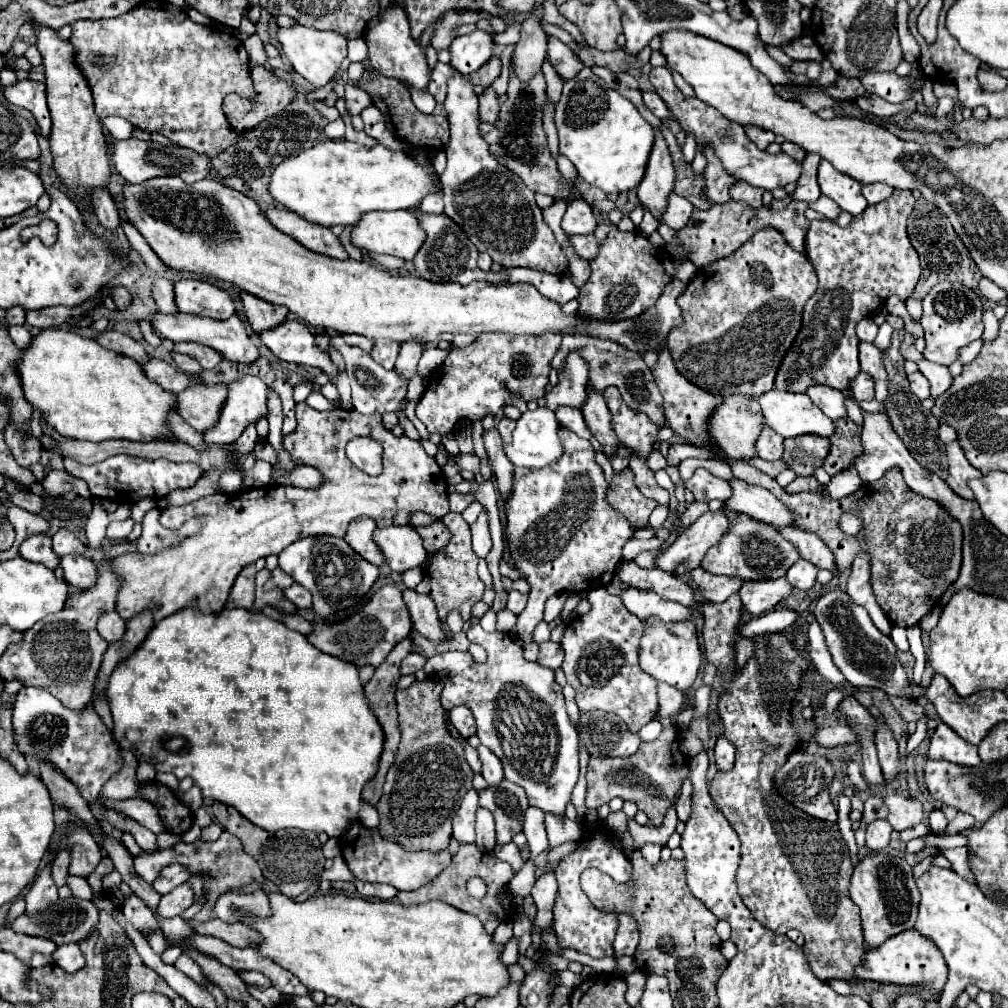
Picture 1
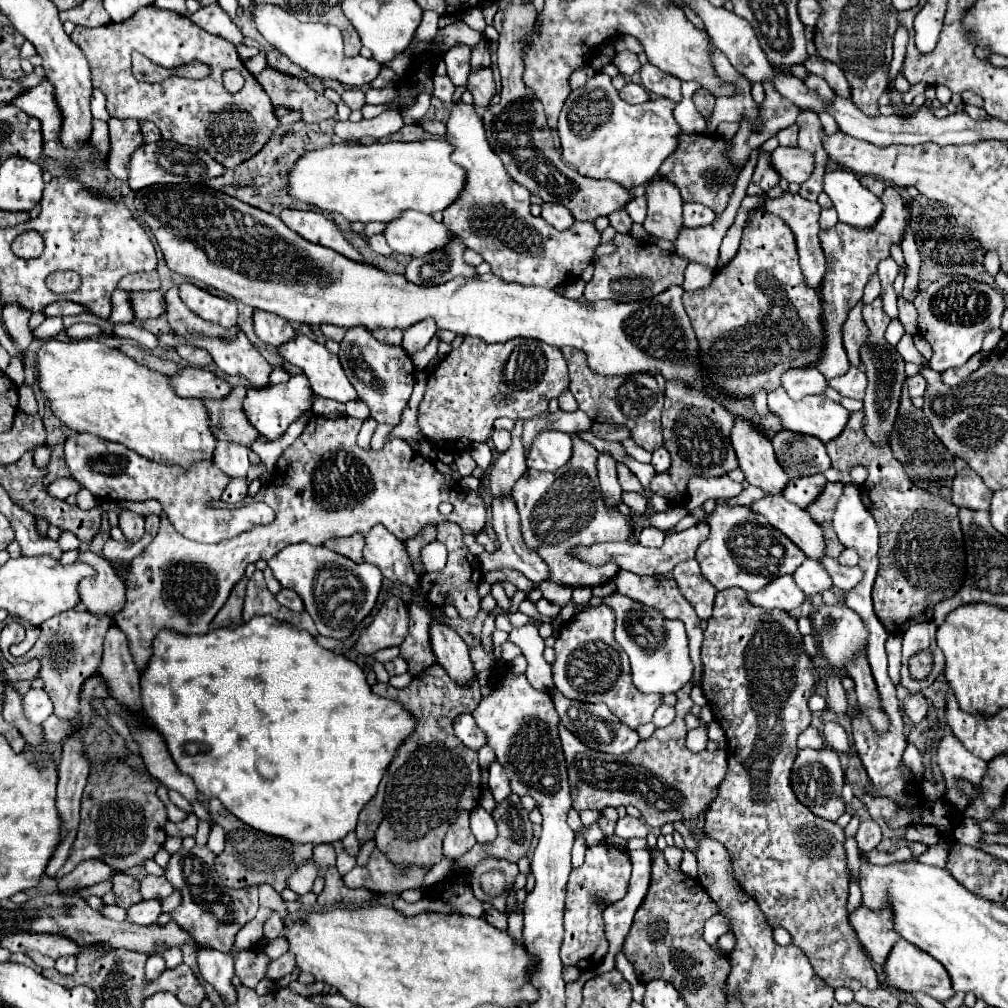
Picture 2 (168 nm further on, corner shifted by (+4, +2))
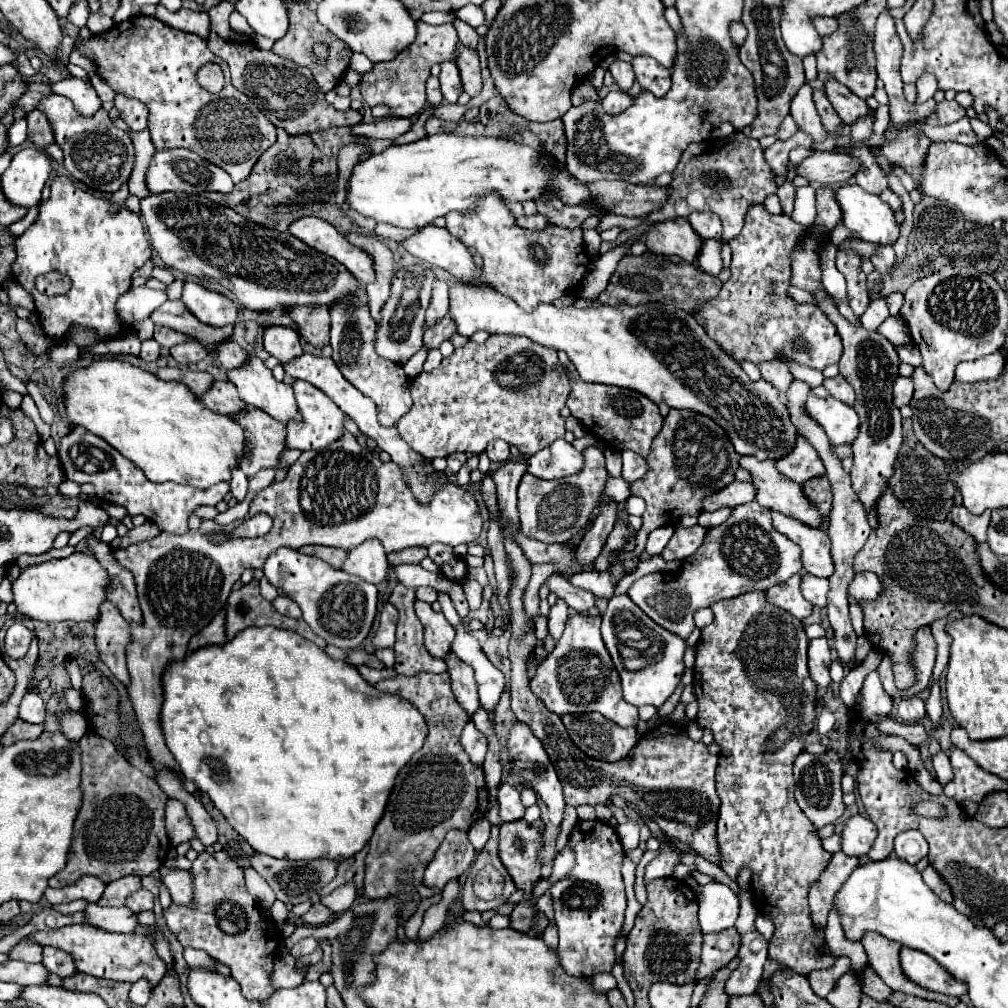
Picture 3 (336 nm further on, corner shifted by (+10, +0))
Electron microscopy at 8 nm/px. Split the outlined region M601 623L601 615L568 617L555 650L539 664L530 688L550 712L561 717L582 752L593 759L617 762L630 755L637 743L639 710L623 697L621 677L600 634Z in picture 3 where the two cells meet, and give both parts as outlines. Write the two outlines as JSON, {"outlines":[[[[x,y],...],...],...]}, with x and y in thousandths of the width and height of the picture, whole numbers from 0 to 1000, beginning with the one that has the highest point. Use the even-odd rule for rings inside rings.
{"outlines":[[[[572,608],[563,612],[557,633],[552,636],[551,645],[533,663],[533,668],[526,675],[526,683],[530,689],[541,698],[546,706],[551,706],[557,711],[563,707],[594,706],[609,718],[618,722],[631,721],[635,716],[633,701],[624,698],[618,691],[616,672],[608,660],[608,655],[595,629],[597,611],[575,610]]],[[[594,706],[563,707],[557,710],[557,715],[559,715],[567,736],[588,753],[612,756],[612,754],[617,754],[625,749],[632,737],[631,721],[618,722]]]]}

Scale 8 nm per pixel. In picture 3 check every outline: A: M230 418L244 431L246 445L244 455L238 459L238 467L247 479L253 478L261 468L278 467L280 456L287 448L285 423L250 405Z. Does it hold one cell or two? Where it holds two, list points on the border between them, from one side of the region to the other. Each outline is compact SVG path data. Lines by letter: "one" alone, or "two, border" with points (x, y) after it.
A: one

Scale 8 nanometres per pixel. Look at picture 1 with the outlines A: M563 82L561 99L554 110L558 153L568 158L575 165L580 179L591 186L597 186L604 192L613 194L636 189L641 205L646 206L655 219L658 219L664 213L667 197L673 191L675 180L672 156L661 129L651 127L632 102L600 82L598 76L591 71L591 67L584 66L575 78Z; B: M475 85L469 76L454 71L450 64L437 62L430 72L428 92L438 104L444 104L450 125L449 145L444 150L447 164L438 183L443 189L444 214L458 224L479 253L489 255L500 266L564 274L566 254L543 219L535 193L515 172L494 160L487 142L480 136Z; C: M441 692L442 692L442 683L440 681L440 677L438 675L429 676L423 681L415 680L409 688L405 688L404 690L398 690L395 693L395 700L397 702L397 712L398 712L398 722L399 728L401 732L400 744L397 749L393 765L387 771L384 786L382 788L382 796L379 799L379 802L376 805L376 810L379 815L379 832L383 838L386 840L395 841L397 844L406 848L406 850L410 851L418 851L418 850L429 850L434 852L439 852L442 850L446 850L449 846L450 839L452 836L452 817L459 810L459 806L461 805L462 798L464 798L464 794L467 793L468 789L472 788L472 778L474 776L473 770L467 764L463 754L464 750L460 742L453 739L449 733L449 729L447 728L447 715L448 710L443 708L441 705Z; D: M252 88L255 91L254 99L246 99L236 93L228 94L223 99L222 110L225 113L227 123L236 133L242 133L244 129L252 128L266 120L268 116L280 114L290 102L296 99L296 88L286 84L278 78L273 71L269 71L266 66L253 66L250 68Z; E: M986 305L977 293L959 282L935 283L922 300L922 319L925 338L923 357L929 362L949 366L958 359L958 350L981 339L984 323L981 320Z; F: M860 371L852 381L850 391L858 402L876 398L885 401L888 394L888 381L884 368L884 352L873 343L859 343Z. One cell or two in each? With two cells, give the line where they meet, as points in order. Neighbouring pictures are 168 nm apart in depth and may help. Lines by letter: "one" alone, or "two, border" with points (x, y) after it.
A: two, border (654, 128), (653, 142), (646, 159), (643, 175), (636, 189)
B: two, border (454, 71), (446, 80), (444, 103)
C: one
D: one
E: one
F: two, border (860, 371), (868, 373), (874, 380), (874, 395), (876, 397)

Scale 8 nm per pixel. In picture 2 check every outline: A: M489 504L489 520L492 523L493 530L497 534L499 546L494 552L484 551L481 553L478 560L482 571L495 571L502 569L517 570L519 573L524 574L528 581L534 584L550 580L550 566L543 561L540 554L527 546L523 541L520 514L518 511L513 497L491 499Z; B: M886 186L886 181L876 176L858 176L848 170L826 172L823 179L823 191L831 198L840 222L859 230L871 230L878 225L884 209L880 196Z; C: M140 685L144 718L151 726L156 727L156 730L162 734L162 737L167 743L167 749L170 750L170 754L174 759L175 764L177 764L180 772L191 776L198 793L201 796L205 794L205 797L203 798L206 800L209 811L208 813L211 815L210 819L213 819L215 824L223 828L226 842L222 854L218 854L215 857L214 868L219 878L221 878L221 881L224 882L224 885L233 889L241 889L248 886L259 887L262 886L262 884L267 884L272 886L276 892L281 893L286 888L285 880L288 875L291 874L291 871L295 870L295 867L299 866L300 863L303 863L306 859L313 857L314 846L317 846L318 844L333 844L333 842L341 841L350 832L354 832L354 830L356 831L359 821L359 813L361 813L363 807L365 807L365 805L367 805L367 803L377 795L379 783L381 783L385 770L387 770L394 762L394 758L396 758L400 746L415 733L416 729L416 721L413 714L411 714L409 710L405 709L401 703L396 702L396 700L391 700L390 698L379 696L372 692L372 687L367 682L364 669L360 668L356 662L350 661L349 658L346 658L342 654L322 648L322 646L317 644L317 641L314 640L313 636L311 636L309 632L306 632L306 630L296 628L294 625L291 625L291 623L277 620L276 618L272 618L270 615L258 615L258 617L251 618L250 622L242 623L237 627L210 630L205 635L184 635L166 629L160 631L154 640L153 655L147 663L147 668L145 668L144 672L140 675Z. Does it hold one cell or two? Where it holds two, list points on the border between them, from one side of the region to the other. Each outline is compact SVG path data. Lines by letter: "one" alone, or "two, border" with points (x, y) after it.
A: one
B: two, border (859, 176), (857, 179), (879, 197)
C: two, border (206, 800), (216, 797), (238, 819), (259, 831), (281, 837), (295, 845), (313, 846)

